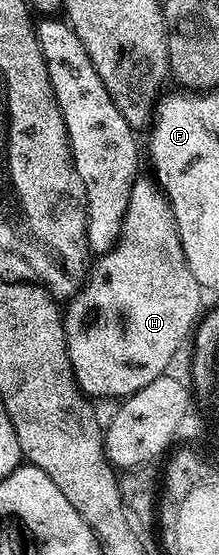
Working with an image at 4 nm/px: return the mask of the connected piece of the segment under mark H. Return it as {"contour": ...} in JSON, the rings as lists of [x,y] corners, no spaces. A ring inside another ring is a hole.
{"contour":[[[146,173],[139,174],[132,185],[132,197],[128,197],[128,213],[124,215],[124,225],[122,233],[114,244],[113,249],[107,255],[101,256],[91,266],[88,272],[88,278],[81,291],[69,300],[68,306],[64,311],[64,322],[66,324],[66,348],[68,349],[68,357],[72,365],[72,373],[78,382],[78,388],[88,397],[98,399],[110,399],[113,395],[117,397],[125,397],[134,395],[140,389],[144,389],[144,385],[148,385],[152,381],[156,381],[165,373],[166,359],[174,350],[175,343],[181,338],[183,331],[186,331],[188,322],[195,322],[200,315],[201,305],[197,302],[197,296],[202,292],[202,288],[196,281],[196,277],[192,277],[192,269],[188,269],[188,261],[184,257],[184,249],[182,242],[178,236],[178,226],[174,220],[174,214],[170,208],[170,202],[166,200],[166,193],[162,190],[157,178],[146,176]]]}

